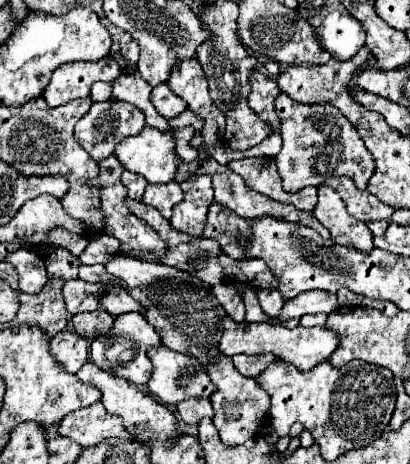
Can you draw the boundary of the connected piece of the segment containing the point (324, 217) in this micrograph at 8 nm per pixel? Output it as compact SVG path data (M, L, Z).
M319 187L319 203L313 215L331 231L331 239L337 245L353 247L369 253L373 249L373 233L363 221L351 217L339 197L331 187Z

